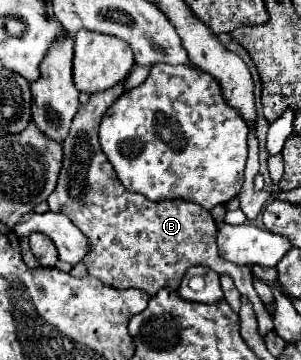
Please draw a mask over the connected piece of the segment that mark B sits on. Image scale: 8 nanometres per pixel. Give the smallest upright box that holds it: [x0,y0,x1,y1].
[47,81,273,337]

